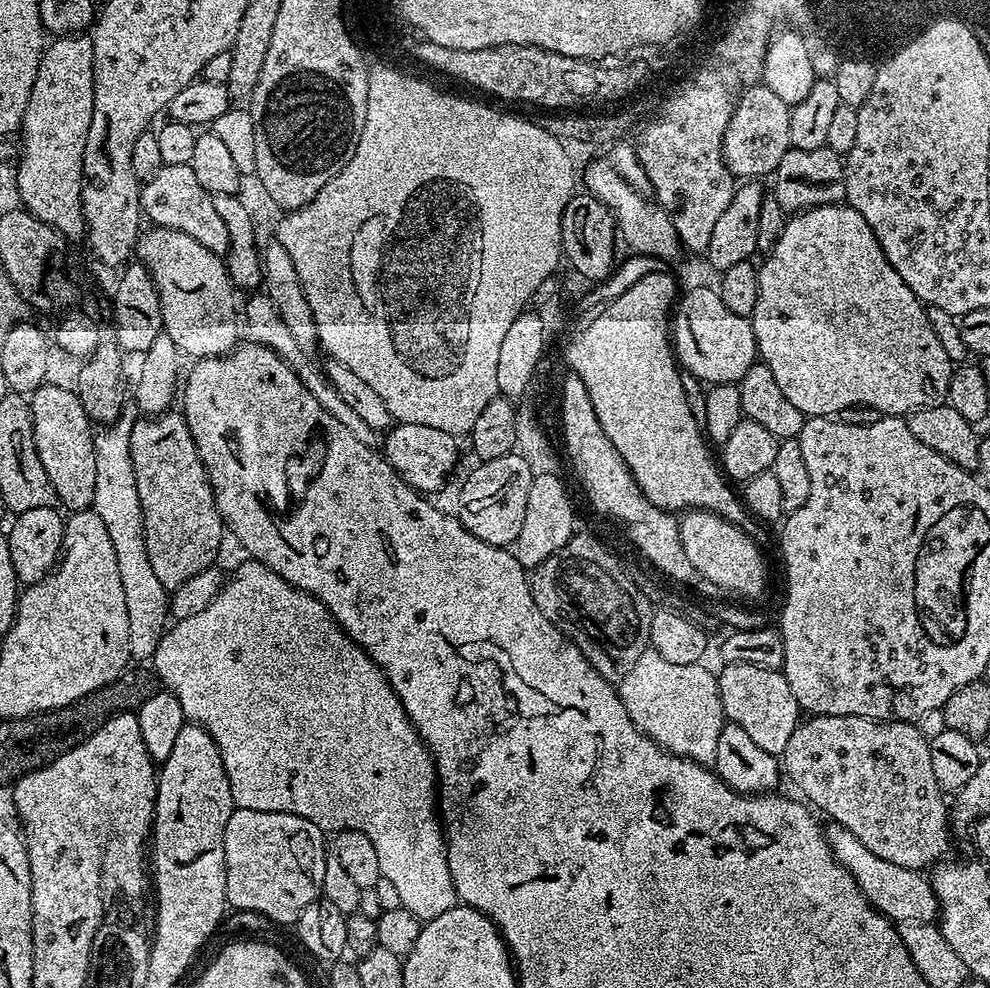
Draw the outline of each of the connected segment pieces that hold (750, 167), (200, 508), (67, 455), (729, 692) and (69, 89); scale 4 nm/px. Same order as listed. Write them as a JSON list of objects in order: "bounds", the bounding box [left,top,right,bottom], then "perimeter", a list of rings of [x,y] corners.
[{"bounds":[723,82,791,180],"perimeter":[[[763,82],[745,87],[739,93],[726,134],[723,135],[723,158],[734,176],[748,180],[775,173],[783,155],[791,147],[790,112],[791,107]]]},{"bounds":[130,410,226,588],"perimeter":[[[176,410],[137,419],[134,430],[130,430],[130,458],[134,462],[134,478],[138,482],[138,502],[142,502],[144,541],[146,554],[150,554],[150,567],[164,588],[177,588],[186,582],[186,578],[194,578],[194,574],[217,563],[220,543],[226,537],[224,520],[216,509],[208,472],[202,466],[202,458],[198,458],[198,446],[194,446],[194,438],[183,415]]]},{"bounds":[30,382,94,513],"perimeter":[[[46,382],[30,396],[34,446],[38,446],[38,458],[42,458],[42,467],[60,496],[60,504],[68,507],[69,513],[83,512],[94,502],[94,425],[72,388],[52,383]]]},{"bounds":[716,664,802,757],"perimeter":[[[724,664],[721,669],[716,685],[722,698],[725,721],[742,726],[757,746],[779,757],[786,750],[786,742],[790,742],[790,734],[794,734],[802,720],[801,706],[794,698],[794,690],[790,690],[790,682],[786,682],[783,671],[753,664]]]},{"bounds":[14,34,94,238],"perimeter":[[[77,34],[53,39],[40,54],[38,74],[34,78],[26,110],[20,117],[18,159],[14,164],[20,203],[33,216],[55,228],[65,238],[83,237],[86,232],[80,183],[84,177],[86,134],[90,134],[90,118],[94,118],[93,78],[94,50],[87,35]]]}]

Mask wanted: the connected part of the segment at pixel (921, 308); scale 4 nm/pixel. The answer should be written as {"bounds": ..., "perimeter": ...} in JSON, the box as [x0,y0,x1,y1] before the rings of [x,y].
{"bounds":[750,202,954,417],"perimeter":[[[841,202],[823,204],[795,213],[786,220],[781,236],[762,260],[764,261],[759,261],[758,264],[758,302],[754,302],[754,310],[750,317],[756,339],[756,351],[762,363],[770,366],[770,374],[774,374],[778,387],[782,389],[782,394],[786,394],[790,406],[798,406],[798,410],[802,410],[805,417],[835,417],[837,414],[844,414],[847,408],[873,408],[876,411],[873,413],[876,414],[903,417],[916,408],[943,404],[947,401],[954,362],[946,354],[946,350],[942,350],[942,342],[938,342],[938,334],[934,334],[928,321],[925,305],[920,303],[914,290],[910,290],[910,286],[906,286],[906,282],[898,278],[898,270],[890,266],[878,238],[874,238],[870,230],[870,222],[866,222],[866,218],[858,214],[858,210],[854,210],[846,202]]]}

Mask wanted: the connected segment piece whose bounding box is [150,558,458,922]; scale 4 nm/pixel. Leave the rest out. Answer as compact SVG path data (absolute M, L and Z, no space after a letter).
M251 558L245 561L245 564L237 566L233 576L231 573L230 578L225 579L223 588L210 602L210 606L206 606L206 610L185 620L175 621L161 636L158 650L150 661L151 667L156 667L155 675L162 681L163 687L174 693L178 702L182 702L185 721L199 724L210 734L210 738L214 738L222 754L222 766L226 766L226 778L230 778L230 794L235 807L298 814L314 822L314 826L318 826L325 834L353 828L366 834L374 844L408 844L408 905L404 908L410 910L421 922L438 918L438 914L446 914L446 910L457 907L458 901L448 869L446 833L438 815L436 764L432 760L432 753L428 751L428 745L417 734L398 694L384 676L384 671L369 658L363 648L346 635L323 602L317 596L295 588L290 582L286 582L286 578L274 574L274 570L270 570L265 564Z

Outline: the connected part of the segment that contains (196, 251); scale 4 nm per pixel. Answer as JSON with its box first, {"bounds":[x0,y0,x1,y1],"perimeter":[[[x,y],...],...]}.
{"bounds":[134,226,238,360],"perimeter":[[[155,226],[141,231],[134,249],[134,256],[139,263],[143,264],[144,269],[150,274],[150,278],[154,282],[156,287],[156,293],[158,294],[158,302],[160,303],[160,313],[162,314],[162,322],[164,327],[162,329],[165,334],[174,341],[174,346],[185,357],[192,356],[196,360],[205,360],[207,356],[225,356],[228,352],[231,352],[238,343],[238,337],[236,337],[236,296],[233,284],[228,276],[228,268],[225,261],[221,259],[217,253],[206,250],[206,246],[202,246],[202,242],[194,242],[194,238],[190,238],[190,234],[182,234],[178,230],[170,230],[169,228],[158,228]]]}

